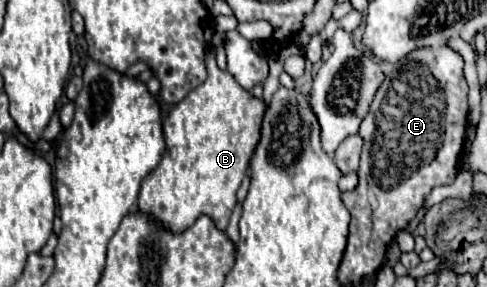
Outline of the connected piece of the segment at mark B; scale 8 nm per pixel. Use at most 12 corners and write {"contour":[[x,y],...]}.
{"contour":[[205,56],[139,210],[225,230],[265,102]]}

